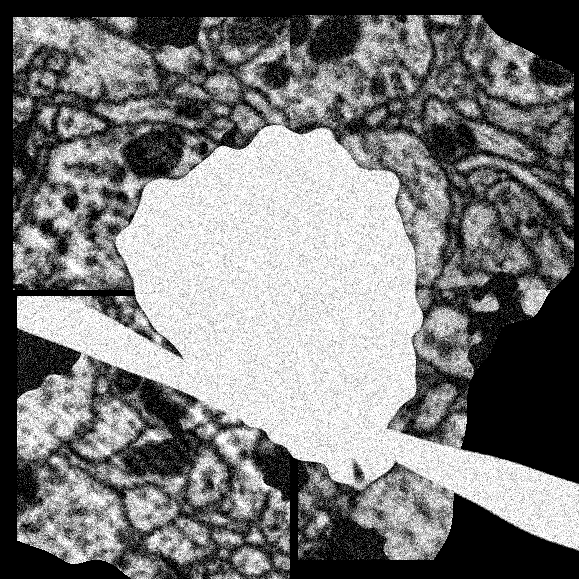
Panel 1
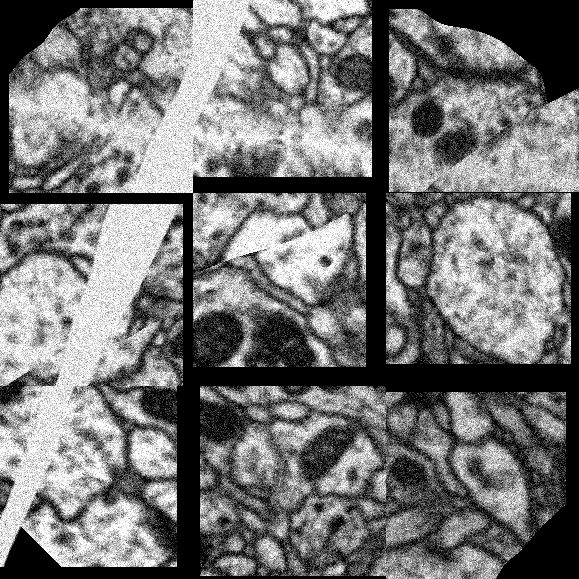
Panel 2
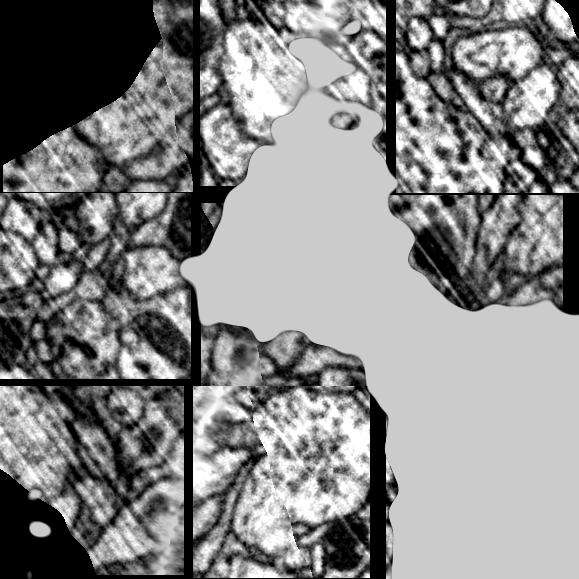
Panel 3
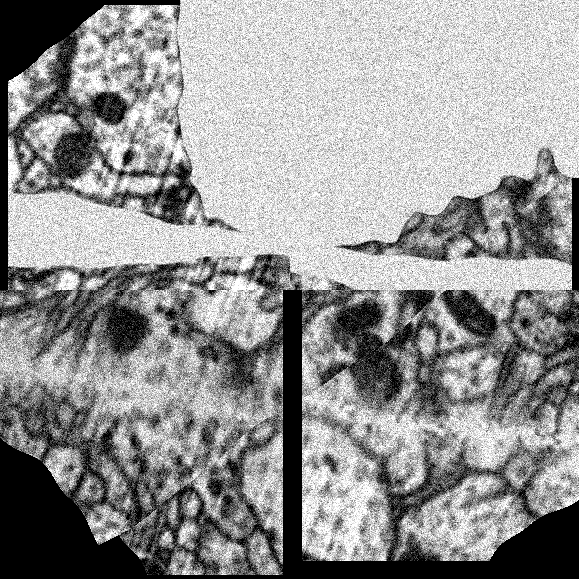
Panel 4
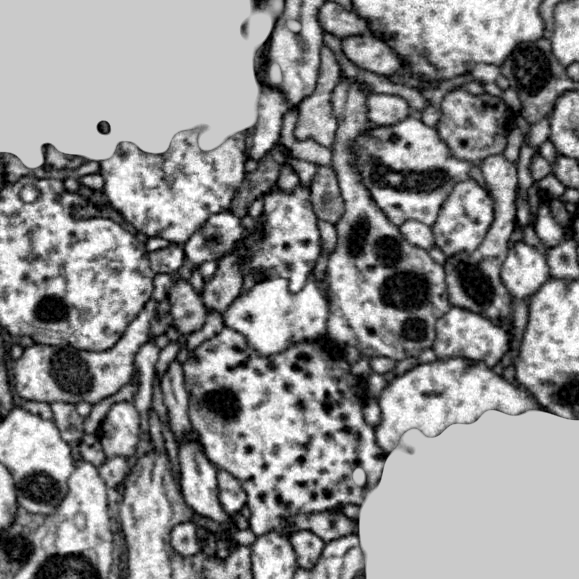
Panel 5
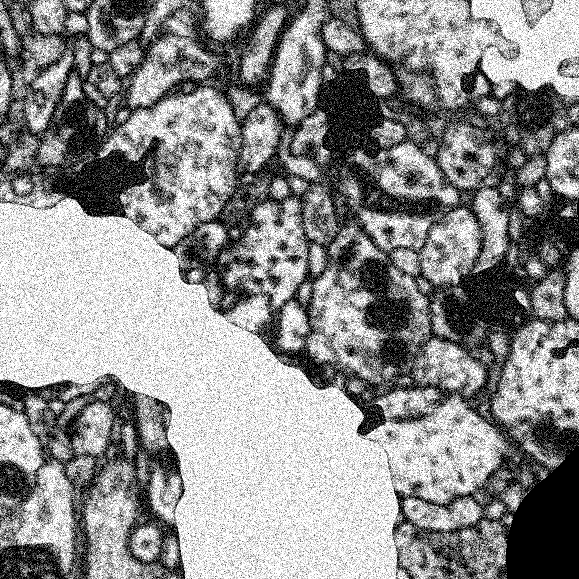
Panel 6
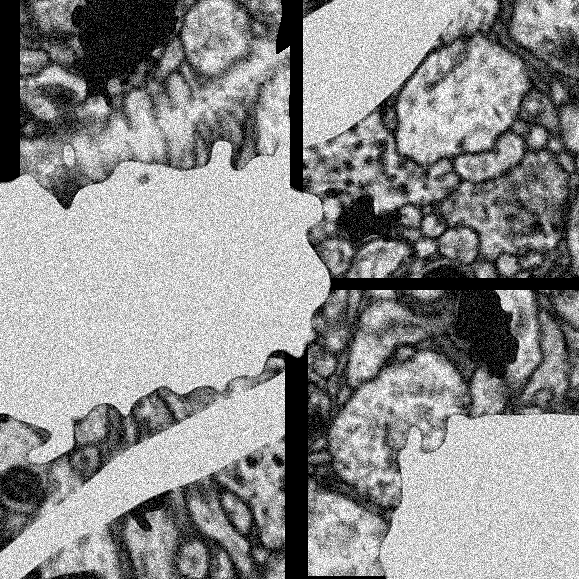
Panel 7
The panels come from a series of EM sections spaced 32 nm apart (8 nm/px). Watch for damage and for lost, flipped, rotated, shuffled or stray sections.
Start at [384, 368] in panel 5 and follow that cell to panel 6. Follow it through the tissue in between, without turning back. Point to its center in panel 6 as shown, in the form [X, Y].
[355, 386]

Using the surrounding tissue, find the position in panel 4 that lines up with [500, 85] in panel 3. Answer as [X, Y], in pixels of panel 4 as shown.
[86, 491]

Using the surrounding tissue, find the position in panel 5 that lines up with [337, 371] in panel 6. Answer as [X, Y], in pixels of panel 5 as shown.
[359, 351]

